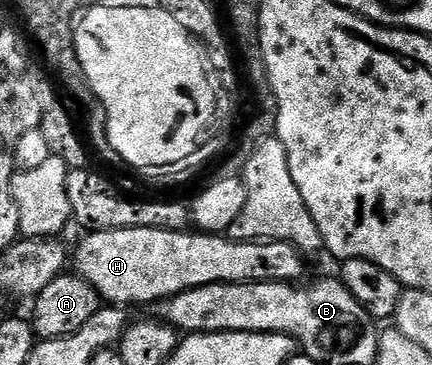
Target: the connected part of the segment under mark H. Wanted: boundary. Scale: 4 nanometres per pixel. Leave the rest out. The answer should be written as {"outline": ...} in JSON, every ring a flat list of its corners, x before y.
{"outline":[[120,228,106,232,89,232,74,252,72,249,71,268,76,275,84,278,109,306,153,304,156,300,165,302,181,292,208,284,258,284,260,280,287,284,300,281,304,277,301,275,305,272,306,261,292,244,284,244,281,240,231,240,225,234,198,234,196,231,189,231]]}

